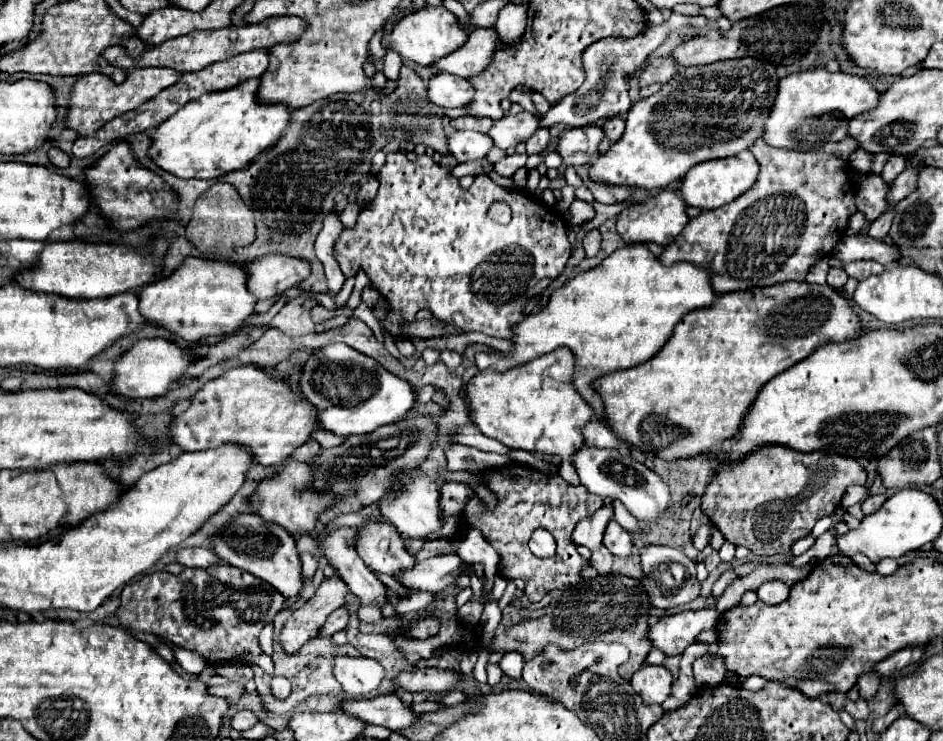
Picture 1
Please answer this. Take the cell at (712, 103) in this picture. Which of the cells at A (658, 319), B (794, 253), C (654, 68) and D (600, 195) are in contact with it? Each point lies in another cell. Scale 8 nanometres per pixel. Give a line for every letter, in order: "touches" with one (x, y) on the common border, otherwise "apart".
A: apart
B: touches (754, 142)
C: touches (672, 77)
D: touches (604, 182)

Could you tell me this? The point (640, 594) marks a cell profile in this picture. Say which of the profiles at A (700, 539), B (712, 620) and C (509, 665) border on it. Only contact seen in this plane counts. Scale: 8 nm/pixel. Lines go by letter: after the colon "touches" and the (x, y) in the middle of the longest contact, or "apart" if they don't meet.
A: apart
B: touches (650, 637)
C: touches (518, 652)

